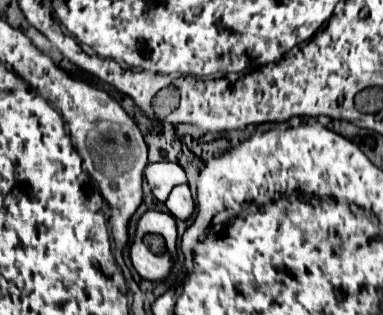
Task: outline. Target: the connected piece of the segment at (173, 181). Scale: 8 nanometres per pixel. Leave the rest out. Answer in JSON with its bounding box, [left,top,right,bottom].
[146,162,186,202]

